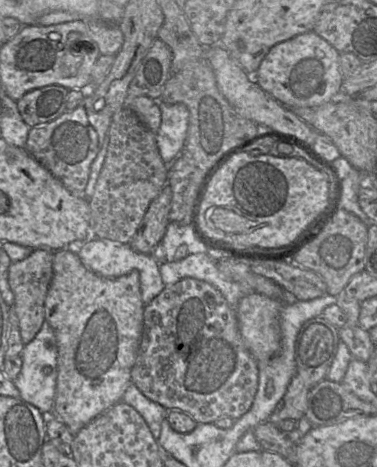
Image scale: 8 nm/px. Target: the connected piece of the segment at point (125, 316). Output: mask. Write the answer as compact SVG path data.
M68 249L53 252L53 277L44 302L45 321L54 330L58 350L52 414L76 435L93 419L122 401L127 387L132 383L131 371L143 333L145 305L137 270L120 277L103 277L88 269L79 256Z

